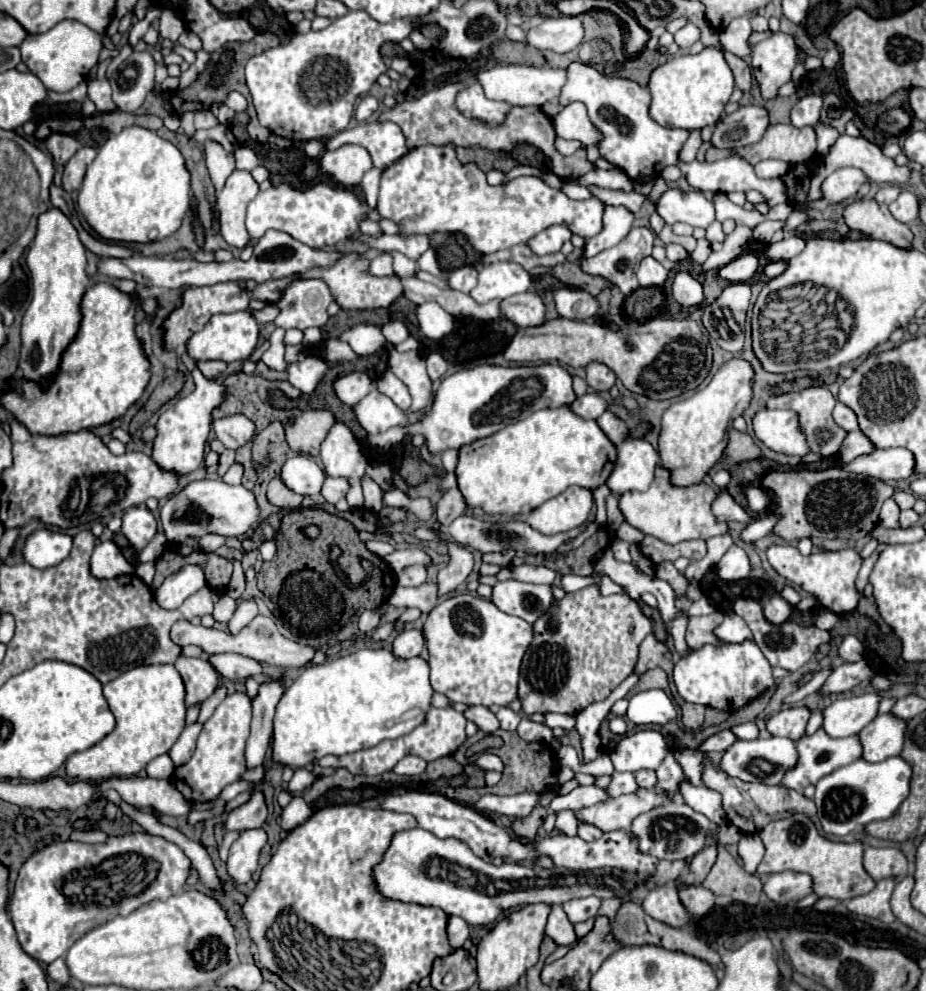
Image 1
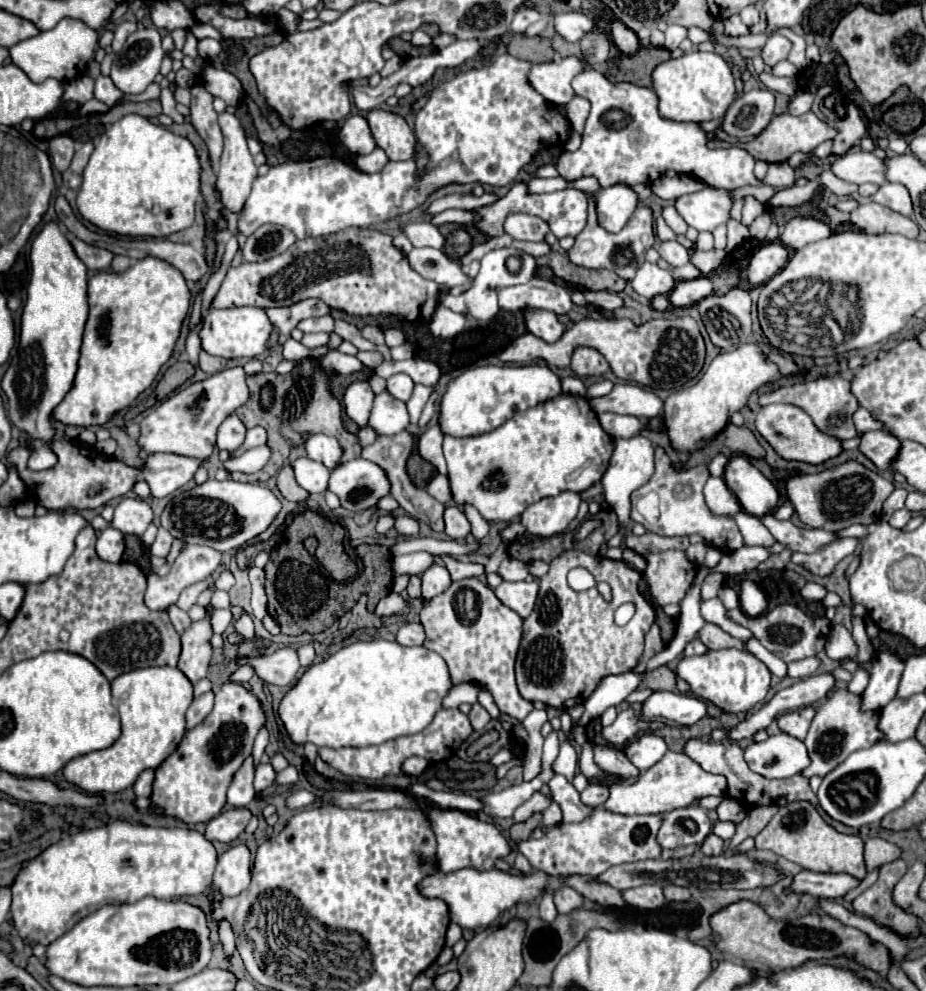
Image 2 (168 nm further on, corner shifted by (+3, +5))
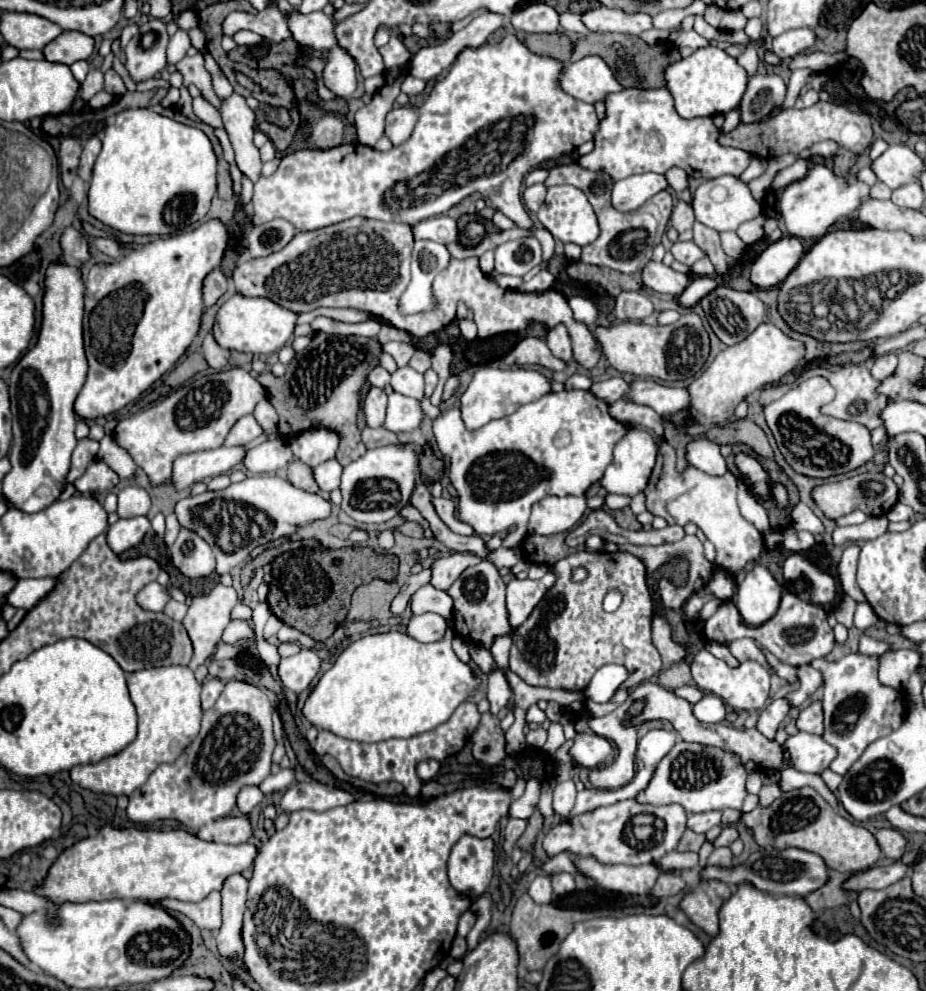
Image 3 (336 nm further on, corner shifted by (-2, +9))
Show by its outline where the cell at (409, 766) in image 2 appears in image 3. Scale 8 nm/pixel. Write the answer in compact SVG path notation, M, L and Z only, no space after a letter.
M423 761L417 765L417 775L421 781L431 781L437 775L439 767L441 767L439 761Z

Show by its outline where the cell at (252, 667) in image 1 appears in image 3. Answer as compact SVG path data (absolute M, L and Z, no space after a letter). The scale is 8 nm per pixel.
M301 649L293 657L285 657L279 663L279 677L285 688L291 689L293 693L305 691L315 675L319 673L321 659L311 649Z

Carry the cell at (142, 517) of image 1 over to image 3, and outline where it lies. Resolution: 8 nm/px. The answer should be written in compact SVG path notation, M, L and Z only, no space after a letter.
M125 487L119 491L119 517L137 517L147 515L151 507L151 499L143 487Z

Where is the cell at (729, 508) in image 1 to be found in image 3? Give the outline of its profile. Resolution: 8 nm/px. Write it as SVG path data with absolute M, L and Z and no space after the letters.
M695 439L687 443L685 459L689 465L711 475L723 475L727 471L727 463L719 453L719 445L709 439Z

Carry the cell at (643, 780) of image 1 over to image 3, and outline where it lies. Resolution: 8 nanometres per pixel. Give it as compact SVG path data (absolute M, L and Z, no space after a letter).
M579 733L573 737L573 745L569 749L569 755L575 763L583 767L597 767L603 759L607 759L613 753L613 747L607 739L593 735L593 733Z

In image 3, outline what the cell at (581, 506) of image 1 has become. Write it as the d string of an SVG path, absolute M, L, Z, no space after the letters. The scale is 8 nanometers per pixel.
M545 497L533 505L529 529L537 535L557 535L571 531L585 515L585 497Z

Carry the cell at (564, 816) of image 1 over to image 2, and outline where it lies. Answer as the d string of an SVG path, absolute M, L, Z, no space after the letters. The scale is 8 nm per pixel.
M554 803L542 815L544 815L542 821L546 827L554 827L554 825L562 823L562 809L558 809L558 805L554 805Z

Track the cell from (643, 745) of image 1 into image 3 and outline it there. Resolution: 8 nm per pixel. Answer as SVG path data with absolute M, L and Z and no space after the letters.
M651 729L647 735L643 735L637 743L637 757L647 765L655 767L677 743L677 733L675 731L665 731L665 729Z

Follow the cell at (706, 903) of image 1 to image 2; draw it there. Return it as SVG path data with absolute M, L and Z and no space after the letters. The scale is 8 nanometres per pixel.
M666 885L664 895L668 901L688 901L692 897L686 887L676 887L676 885Z

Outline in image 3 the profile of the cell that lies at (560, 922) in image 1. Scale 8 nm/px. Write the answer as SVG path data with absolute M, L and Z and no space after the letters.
M537 875L533 883L529 885L529 895L533 897L535 903L547 903L551 901L551 879L549 875Z

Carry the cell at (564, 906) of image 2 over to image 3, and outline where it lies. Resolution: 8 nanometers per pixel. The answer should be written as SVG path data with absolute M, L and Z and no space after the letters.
M557 873L551 877L551 883L553 883L555 895L565 895L575 891L575 877L571 873Z

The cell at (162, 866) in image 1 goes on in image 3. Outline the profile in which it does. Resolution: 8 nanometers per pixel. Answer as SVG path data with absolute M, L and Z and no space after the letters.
M103 827L97 837L87 837L75 843L71 849L65 849L57 861L51 865L49 875L35 893L49 897L55 905L63 901L103 901L103 899L179 899L179 901L203 901L211 891L221 891L223 881L231 877L231 873L245 873L253 867L259 849L253 843L241 845L225 845L211 843L195 837L195 833L187 833L183 829L177 831L141 831L141 829L113 829Z

